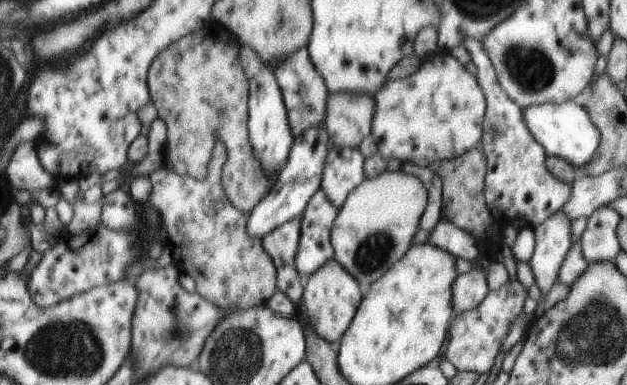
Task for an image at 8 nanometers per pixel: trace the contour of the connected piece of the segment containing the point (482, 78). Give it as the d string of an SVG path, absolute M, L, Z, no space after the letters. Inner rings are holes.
M467 37L463 46L469 51L471 61L477 68L475 77L486 100L483 137L479 144L487 157L484 181L486 207L501 228L513 225L534 230L565 206L571 197L571 184L555 179L547 170L547 156L543 147L537 143L537 139L525 125L522 109L501 88L482 43Z

